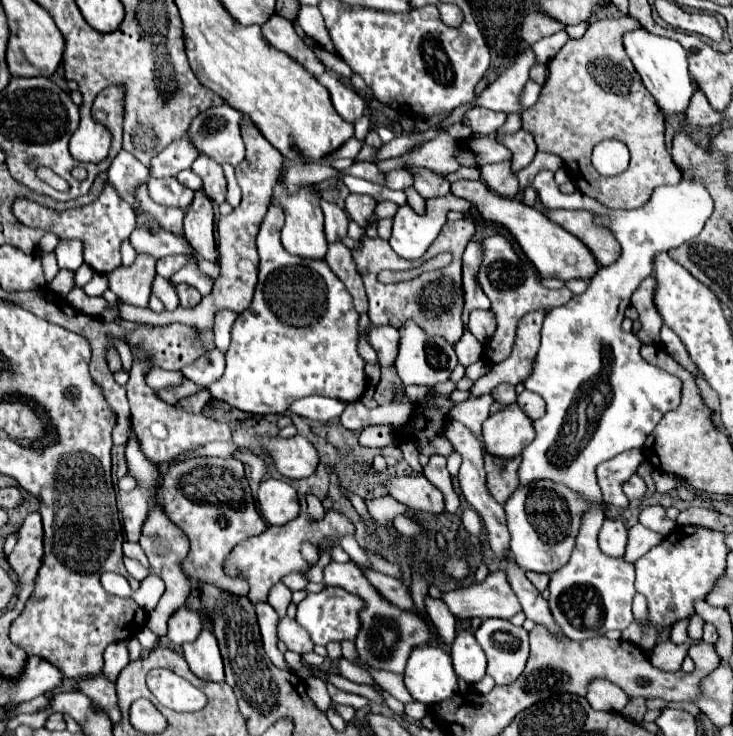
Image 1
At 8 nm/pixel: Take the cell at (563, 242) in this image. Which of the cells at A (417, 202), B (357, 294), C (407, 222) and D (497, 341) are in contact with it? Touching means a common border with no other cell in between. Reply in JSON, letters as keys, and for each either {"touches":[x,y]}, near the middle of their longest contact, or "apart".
{"A":"apart","B":"apart","C":{"touches":[461,198]},"D":{"touches":[527,258]}}

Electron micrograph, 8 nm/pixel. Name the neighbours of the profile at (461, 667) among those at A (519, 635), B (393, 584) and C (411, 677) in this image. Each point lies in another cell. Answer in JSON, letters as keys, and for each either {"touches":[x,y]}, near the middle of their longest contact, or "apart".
{"A":{"touches":[482,649]},"B":"apart","C":{"touches":[452,663]}}

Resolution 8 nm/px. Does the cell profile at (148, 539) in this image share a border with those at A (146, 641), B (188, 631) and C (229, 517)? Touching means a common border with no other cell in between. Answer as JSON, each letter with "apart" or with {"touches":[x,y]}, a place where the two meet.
{"A":{"touches":[152,631]},"B":{"touches":[169,617]},"C":{"touches":[188,543]}}

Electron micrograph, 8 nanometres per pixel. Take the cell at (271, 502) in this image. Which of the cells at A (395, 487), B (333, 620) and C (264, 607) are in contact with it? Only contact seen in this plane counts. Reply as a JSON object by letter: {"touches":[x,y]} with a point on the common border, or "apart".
{"A":"apart","B":"apart","C":"apart"}

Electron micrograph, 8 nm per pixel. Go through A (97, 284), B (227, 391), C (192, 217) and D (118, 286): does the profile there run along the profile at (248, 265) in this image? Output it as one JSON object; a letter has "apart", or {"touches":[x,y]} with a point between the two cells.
{"A":{"touches":[90,294]},"B":{"touches":[258,260]},"C":{"touches":[217,251]},"D":{"touches":[132,304]}}

